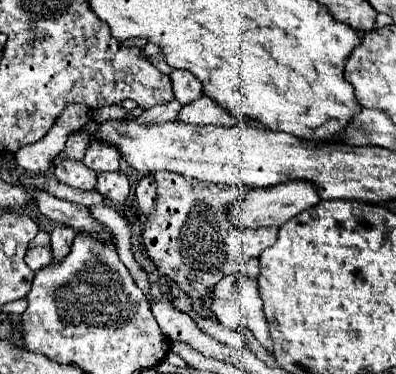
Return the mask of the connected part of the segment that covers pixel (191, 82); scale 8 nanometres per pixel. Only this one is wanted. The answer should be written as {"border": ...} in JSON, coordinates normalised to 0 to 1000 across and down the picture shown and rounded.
{"border":[[[434,187],[429,214],[434,214],[439,262],[455,278],[480,278],[480,273],[490,273],[495,262],[510,257],[510,225],[505,225],[505,214],[495,203],[485,203],[485,193]]]}

